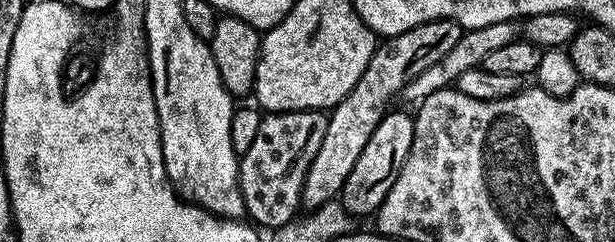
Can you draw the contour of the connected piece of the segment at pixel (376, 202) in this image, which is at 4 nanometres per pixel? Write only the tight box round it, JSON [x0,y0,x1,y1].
[338,110,414,218]

